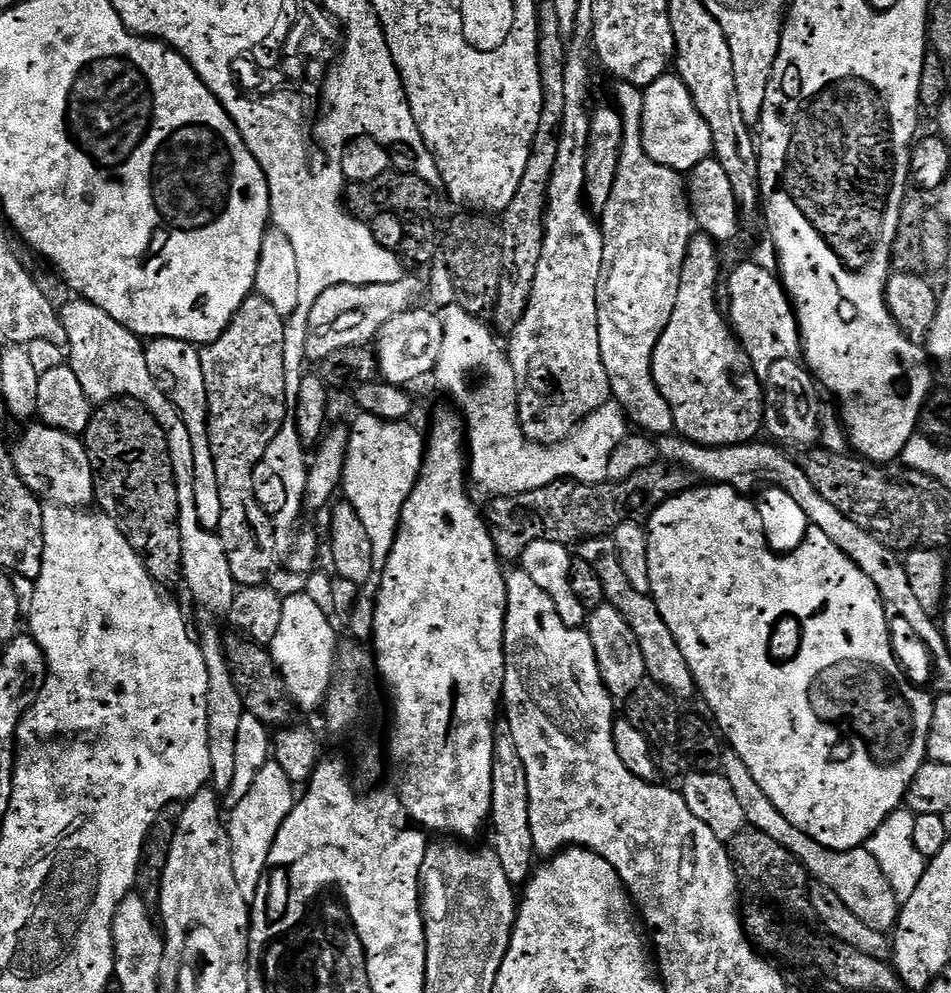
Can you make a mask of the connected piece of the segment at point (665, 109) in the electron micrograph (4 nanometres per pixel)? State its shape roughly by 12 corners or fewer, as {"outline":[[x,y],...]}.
{"outline":[[686,82],[643,89],[643,148],[688,174],[713,155]]}

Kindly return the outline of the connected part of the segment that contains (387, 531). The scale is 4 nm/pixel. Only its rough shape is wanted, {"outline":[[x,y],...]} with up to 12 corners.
{"outline":[[359,413],[341,491],[370,534],[372,567],[394,546],[426,440]]}

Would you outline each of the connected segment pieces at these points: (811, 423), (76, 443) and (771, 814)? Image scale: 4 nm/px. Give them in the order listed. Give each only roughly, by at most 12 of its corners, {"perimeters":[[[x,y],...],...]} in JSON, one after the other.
{"perimeters":[[[799,359],[763,377],[763,427],[815,445],[822,392]],[[29,423],[10,448],[49,505],[87,509],[95,488],[79,435]],[[746,762],[722,775],[751,827],[800,859],[866,926],[895,929],[902,901],[867,847],[839,852],[782,818]]]}

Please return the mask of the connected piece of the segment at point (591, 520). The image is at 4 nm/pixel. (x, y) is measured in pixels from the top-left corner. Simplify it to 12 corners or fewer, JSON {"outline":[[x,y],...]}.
{"outline":[[655,462],[620,483],[555,480],[496,496],[501,561],[647,521],[693,484]]}

